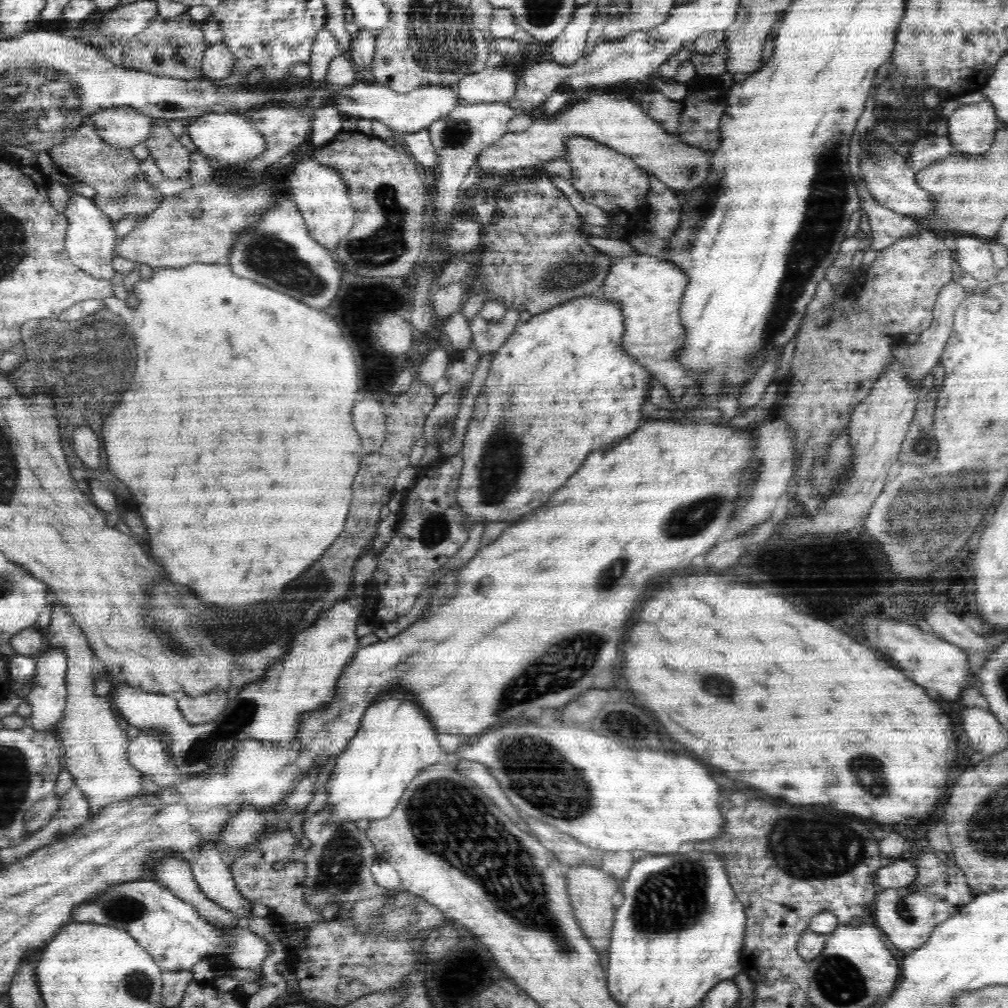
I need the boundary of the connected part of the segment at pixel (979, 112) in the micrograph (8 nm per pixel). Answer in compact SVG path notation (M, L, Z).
M989 101L963 105L947 118L947 128L954 150L965 156L982 156L994 142L1000 120Z

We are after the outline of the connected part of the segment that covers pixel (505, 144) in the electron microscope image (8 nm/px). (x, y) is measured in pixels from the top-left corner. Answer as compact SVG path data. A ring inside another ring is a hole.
M596 88L596 93L590 96L586 95L588 100L578 102L570 110L564 112L564 114L559 113L559 115L552 116L552 118L537 115L537 118L533 119L530 128L524 132L511 133L507 131L506 134L502 135L502 138L492 143L492 146L488 146L488 148L482 150L477 156L477 163L480 166L481 173L484 173L484 175L487 173L500 175L504 172L512 172L512 170L518 168L536 166L538 164L543 165L557 158L566 159L567 140L576 135L594 139L598 143L610 146L614 150L630 156L636 165L648 172L648 175L654 176L657 180L660 180L672 190L678 192L678 194L689 195L691 190L700 186L702 182L706 182L706 178L710 174L710 152L690 146L682 142L678 136L672 136L665 130L662 130L655 120L646 115L640 104L635 104L632 100L616 100L614 96L608 96L606 92L599 94L598 91L599 88Z

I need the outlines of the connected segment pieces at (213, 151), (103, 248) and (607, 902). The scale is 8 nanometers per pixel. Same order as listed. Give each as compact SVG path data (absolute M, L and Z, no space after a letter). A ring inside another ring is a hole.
M207 113L199 117L192 117L187 124L188 134L197 150L201 150L214 160L217 165L237 165L251 161L266 148L266 140L254 128L252 121L238 113Z
M70 193L69 203L64 210L68 226L66 233L66 252L70 260L80 270L91 274L94 278L109 280L114 276L114 257L117 256L116 231L112 219L98 208L92 197L87 198L77 193Z
M574 866L574 868L570 868L566 882L568 882L568 892L570 892L570 902L572 902L574 914L576 914L576 920L580 924L584 936L592 938L588 942L592 944L592 948L598 954L608 952L616 909L612 905L612 897L618 892L616 877L610 876L600 868L594 868L594 866Z

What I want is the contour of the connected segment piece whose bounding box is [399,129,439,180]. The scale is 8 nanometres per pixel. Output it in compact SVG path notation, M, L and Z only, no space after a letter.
M427 129L417 130L416 132L403 133L400 134L399 140L401 144L405 146L406 150L410 152L413 160L418 164L419 168L424 168L423 170L430 170L430 176L425 175L425 177L432 177L432 179L438 178L438 168L437 168L437 154L435 148L433 147L429 131Z

